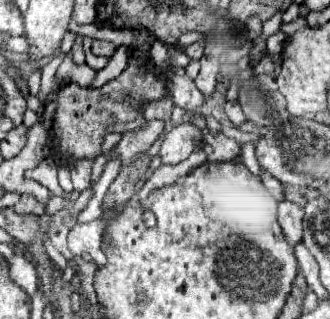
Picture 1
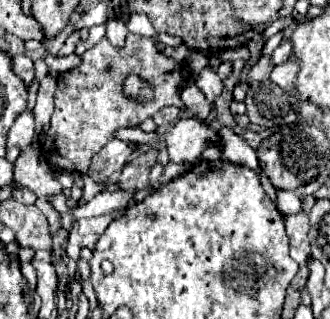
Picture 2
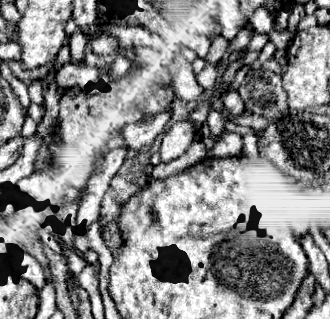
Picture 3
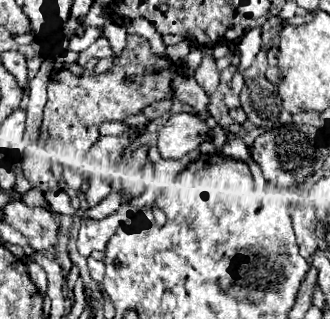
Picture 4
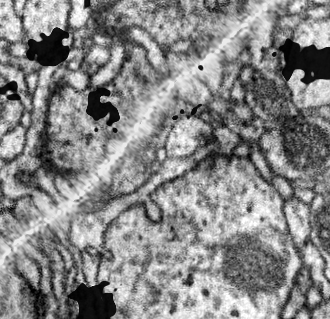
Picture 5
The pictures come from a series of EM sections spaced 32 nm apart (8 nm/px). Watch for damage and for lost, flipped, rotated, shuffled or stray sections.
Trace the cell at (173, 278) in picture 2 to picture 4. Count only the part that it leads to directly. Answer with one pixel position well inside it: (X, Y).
(177, 281)

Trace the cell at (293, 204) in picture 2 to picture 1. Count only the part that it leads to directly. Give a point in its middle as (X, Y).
(275, 187)

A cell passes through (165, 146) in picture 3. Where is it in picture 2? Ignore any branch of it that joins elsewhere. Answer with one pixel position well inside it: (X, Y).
(188, 139)

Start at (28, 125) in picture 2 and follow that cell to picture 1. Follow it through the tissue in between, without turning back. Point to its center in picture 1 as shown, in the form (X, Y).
(16, 141)

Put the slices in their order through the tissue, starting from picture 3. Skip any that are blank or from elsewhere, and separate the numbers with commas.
3, 1, 5, 4, 2

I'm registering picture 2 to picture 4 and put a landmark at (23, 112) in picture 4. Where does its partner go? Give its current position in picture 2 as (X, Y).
(30, 119)

